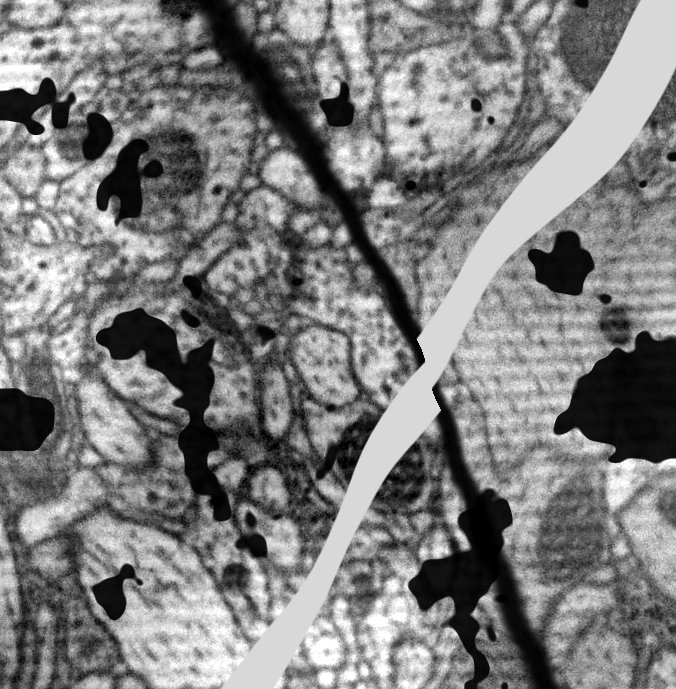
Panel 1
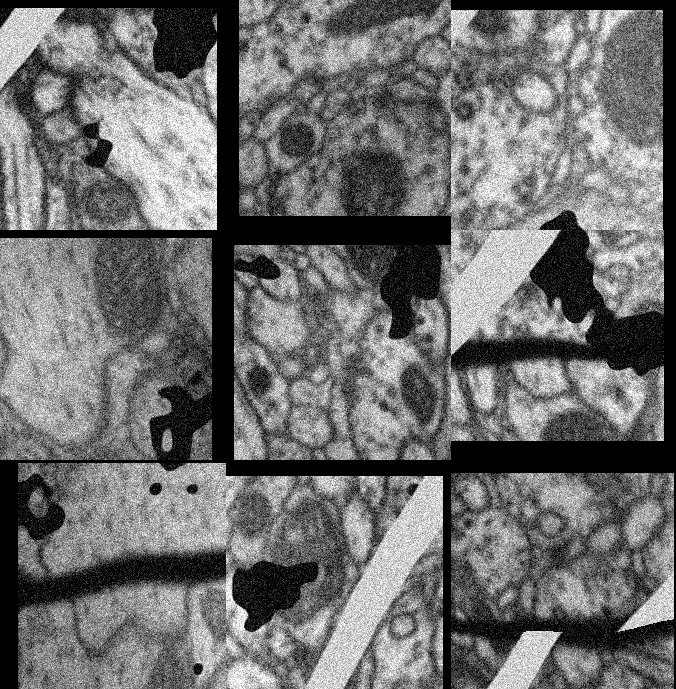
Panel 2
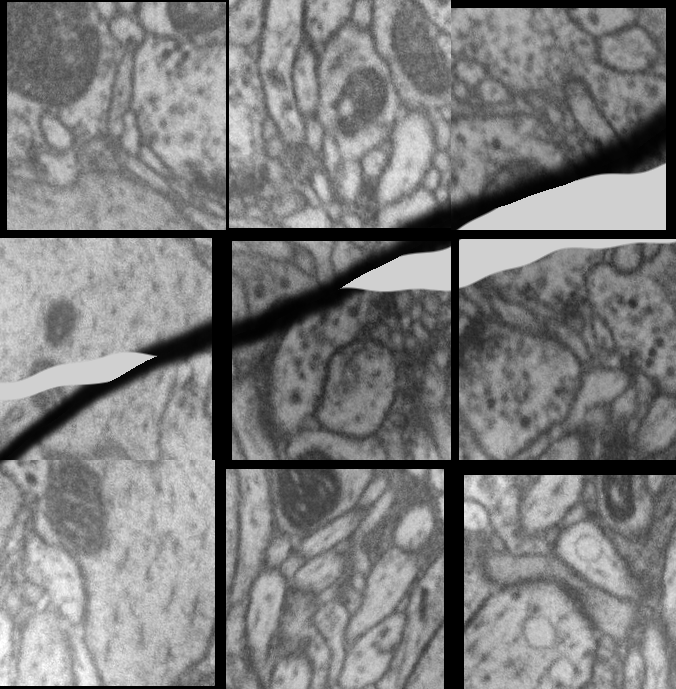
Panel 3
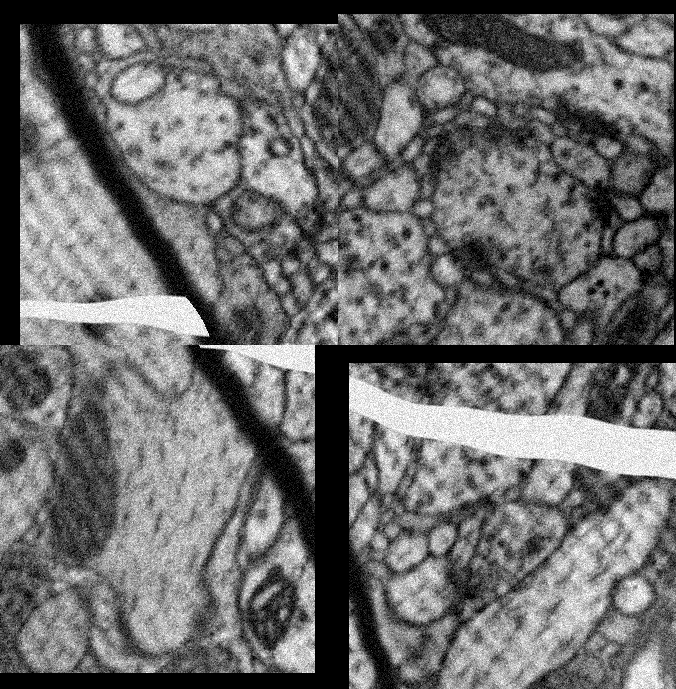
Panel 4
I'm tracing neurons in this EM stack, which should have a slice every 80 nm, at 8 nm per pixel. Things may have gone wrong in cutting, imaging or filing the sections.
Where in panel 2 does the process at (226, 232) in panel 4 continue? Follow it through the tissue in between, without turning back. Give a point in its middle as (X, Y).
(405, 676)

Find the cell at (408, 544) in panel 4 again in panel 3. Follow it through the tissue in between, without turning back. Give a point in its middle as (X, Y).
(414, 527)

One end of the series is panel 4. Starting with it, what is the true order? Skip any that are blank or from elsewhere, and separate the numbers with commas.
4, 2, 1, 3

